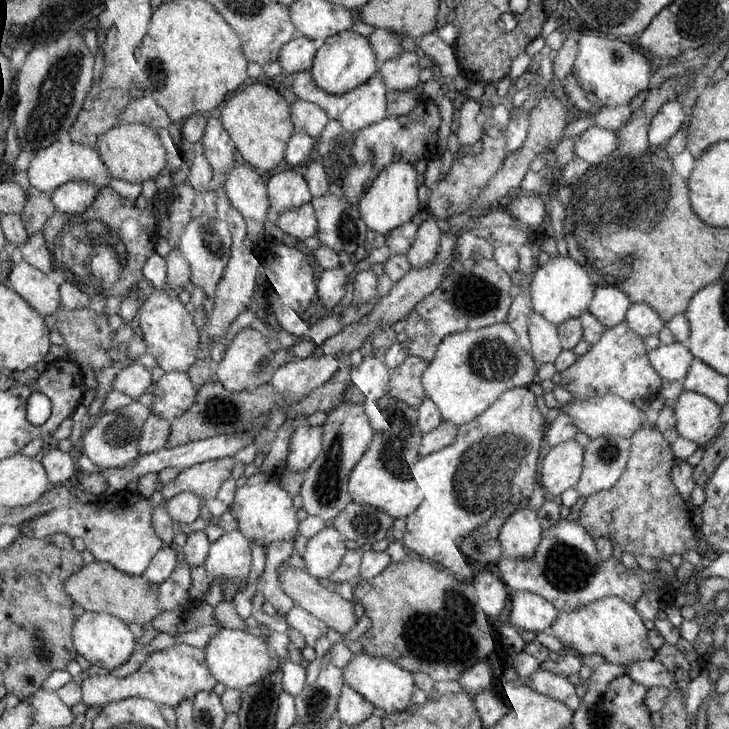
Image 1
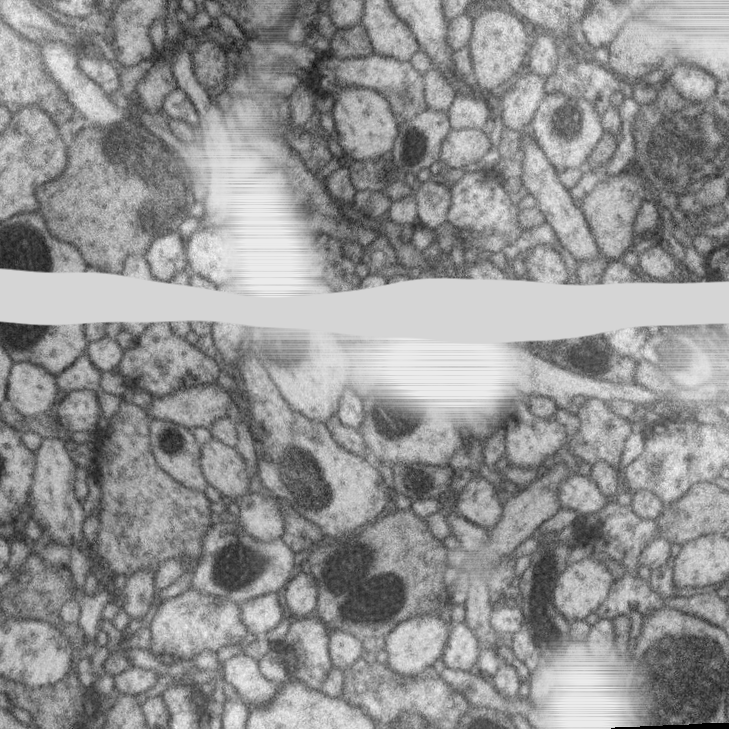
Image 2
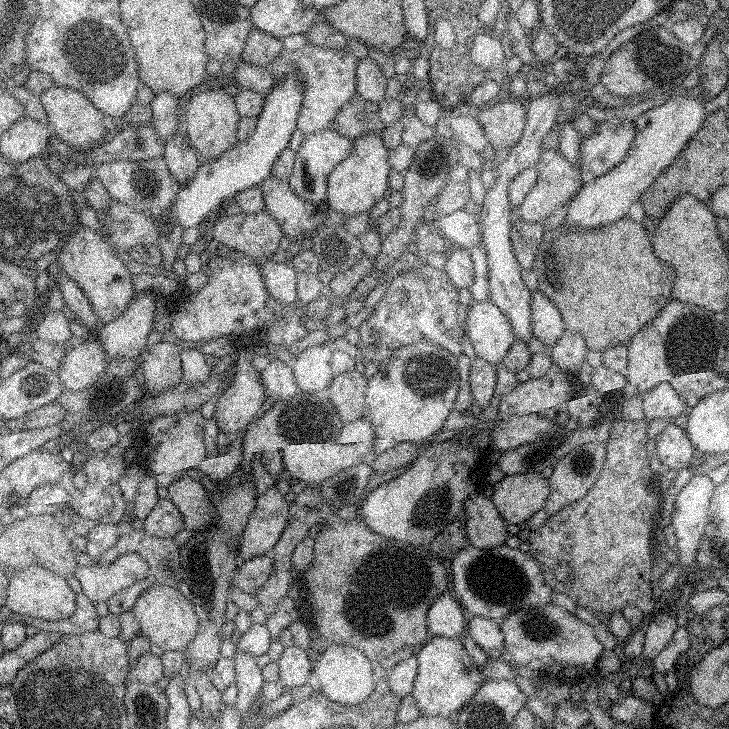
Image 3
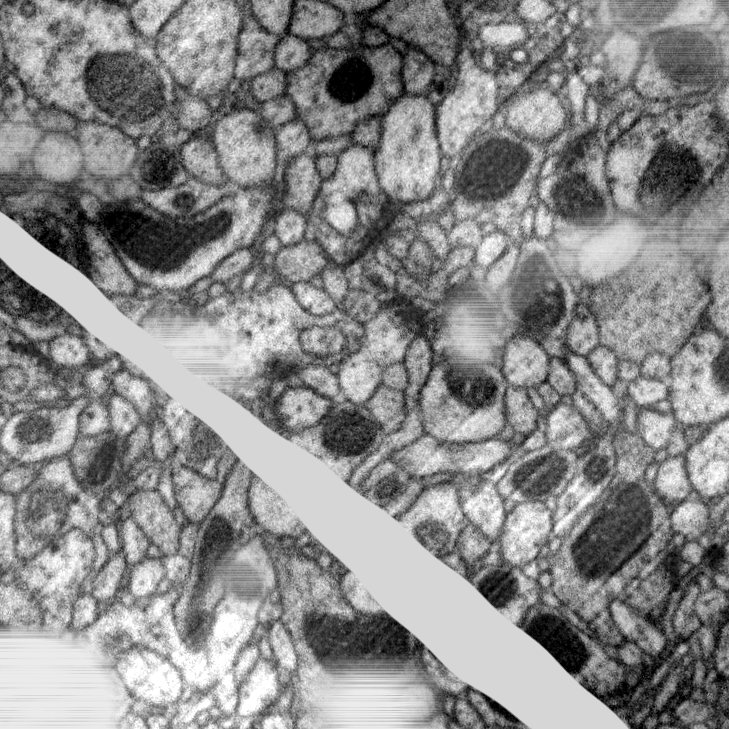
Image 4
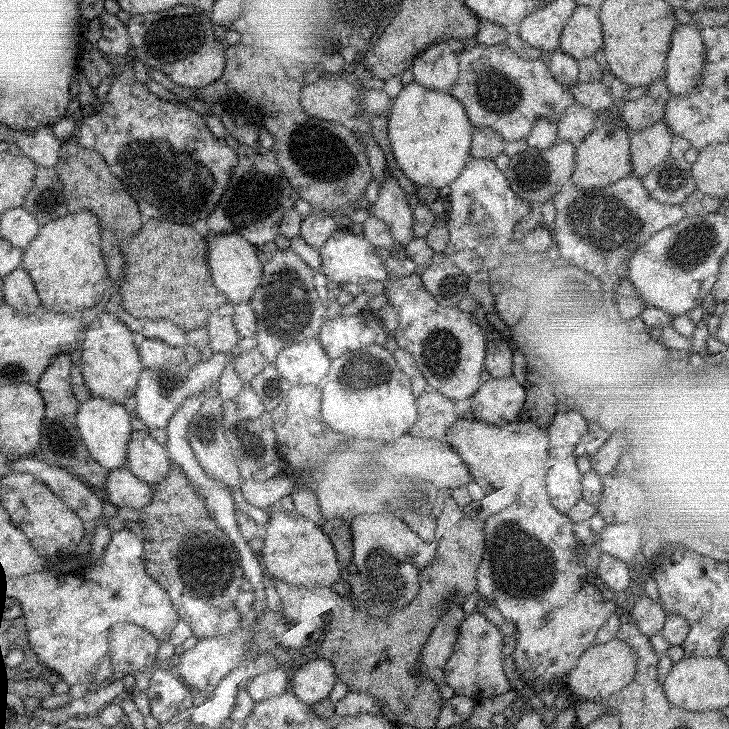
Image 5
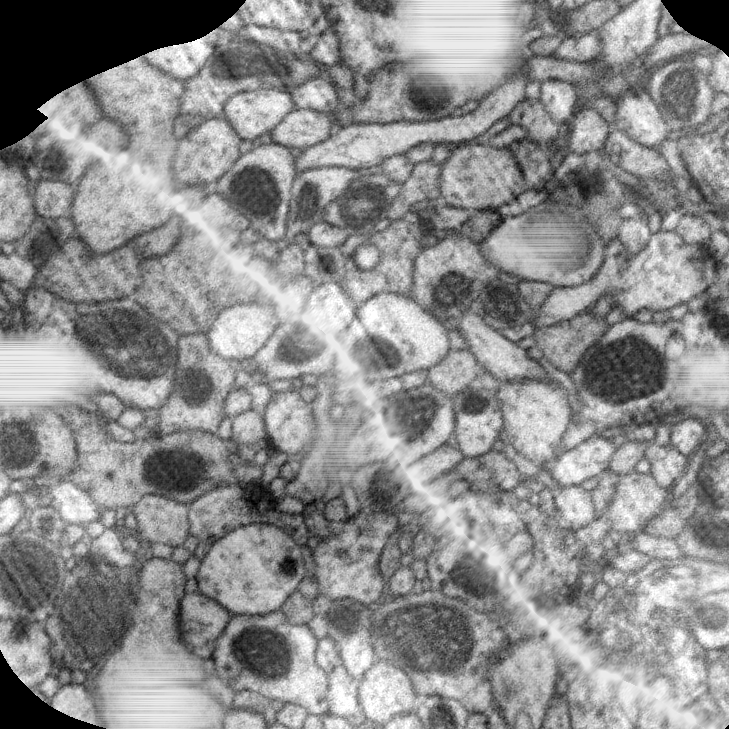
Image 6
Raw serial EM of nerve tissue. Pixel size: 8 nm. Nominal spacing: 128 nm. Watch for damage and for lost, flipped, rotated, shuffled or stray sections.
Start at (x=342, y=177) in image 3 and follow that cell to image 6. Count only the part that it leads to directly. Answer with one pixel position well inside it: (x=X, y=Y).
(x=254, y=568)

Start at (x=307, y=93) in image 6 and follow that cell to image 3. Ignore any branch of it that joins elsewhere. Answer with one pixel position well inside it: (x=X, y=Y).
(x=690, y=518)

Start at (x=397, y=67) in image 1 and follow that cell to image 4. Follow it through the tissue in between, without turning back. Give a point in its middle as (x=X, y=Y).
(x=418, y=68)

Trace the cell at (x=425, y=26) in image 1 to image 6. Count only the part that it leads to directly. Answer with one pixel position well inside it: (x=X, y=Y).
(x=152, y=651)

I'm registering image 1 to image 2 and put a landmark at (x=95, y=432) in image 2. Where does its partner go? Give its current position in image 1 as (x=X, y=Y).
(x=684, y=439)

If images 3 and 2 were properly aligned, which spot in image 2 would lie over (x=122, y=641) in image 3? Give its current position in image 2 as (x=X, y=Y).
(x=627, y=607)

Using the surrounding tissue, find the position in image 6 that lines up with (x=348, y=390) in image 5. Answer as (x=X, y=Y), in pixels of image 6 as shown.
(x=378, y=322)

